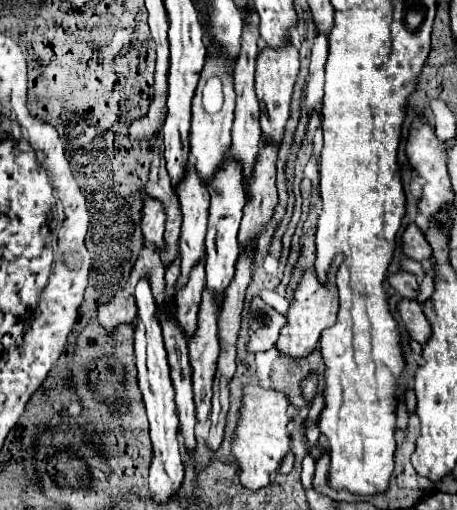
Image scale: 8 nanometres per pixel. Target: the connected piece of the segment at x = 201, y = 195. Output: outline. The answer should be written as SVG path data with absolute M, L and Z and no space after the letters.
M193 164L187 166L187 176L183 184L179 184L177 196L183 212L183 226L181 226L181 238L179 238L181 274L179 274L179 282L175 282L175 290L179 292L187 284L193 266L205 258L203 238L207 234L209 194L201 184Z

